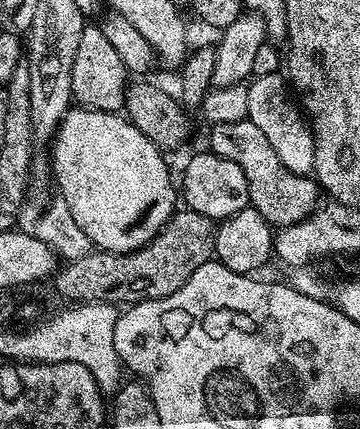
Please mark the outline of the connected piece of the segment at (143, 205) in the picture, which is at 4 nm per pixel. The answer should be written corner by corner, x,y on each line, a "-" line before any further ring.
71,108
52,138
54,181
72,219
84,231
91,246
107,253
134,253
169,224
176,212
176,181
170,178
163,150
158,149
125,116
95,109

